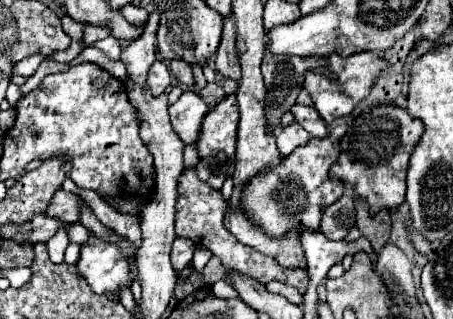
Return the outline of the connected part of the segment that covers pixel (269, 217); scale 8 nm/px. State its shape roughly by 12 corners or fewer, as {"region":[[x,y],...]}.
{"region":[[322,137],[256,175],[242,207],[272,237],[318,229],[344,185]]}

